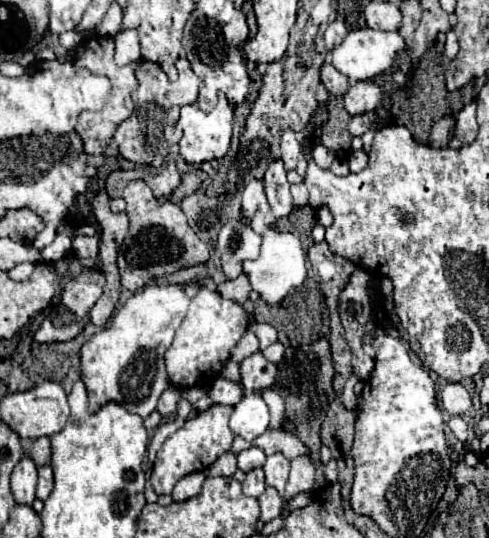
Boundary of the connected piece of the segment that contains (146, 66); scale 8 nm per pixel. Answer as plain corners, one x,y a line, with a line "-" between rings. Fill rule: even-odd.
181,57
177,61
177,71
179,71
179,79
171,83
157,63
151,63
151,61
139,63
139,67
135,71
139,87
131,93
133,103
135,103
135,111
129,119
125,119
117,127
117,131
113,135
113,139
117,141
119,153
127,161
145,163
149,167
159,167
163,163
165,155
169,153
169,145
173,143
175,123
179,119
179,109
185,103
195,103
197,91
201,85
201,79
191,71
189,61
185,57

